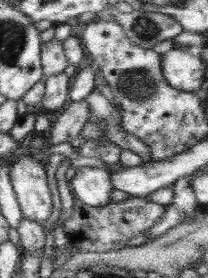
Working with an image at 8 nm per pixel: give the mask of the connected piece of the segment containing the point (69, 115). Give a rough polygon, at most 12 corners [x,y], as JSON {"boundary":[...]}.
{"boundary":[[88,100],[53,119],[50,145],[76,139],[92,117]]}

